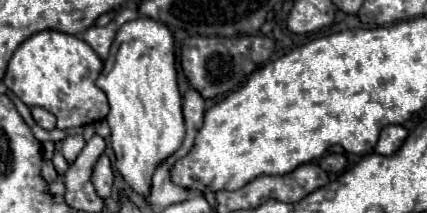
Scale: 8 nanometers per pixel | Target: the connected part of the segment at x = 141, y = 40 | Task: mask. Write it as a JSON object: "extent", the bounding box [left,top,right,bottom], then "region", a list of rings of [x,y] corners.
{"extent":[96,17,184,197],"region":[[[140,17],[126,23],[110,49],[108,59],[104,61],[104,69],[96,79],[96,85],[106,93],[110,111],[106,121],[110,125],[110,143],[116,155],[116,169],[124,177],[124,181],[142,197],[150,195],[152,175],[156,167],[170,157],[184,141],[184,119],[182,119],[182,97],[178,93],[176,83],[176,65],[174,65],[174,39],[168,27],[160,21]]]}

